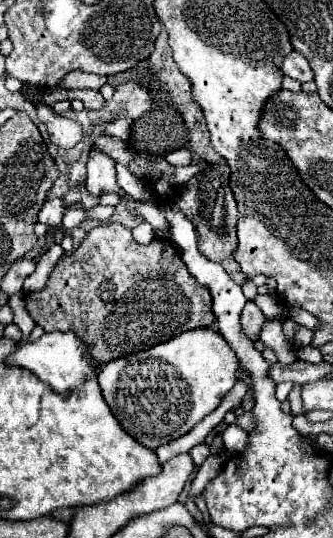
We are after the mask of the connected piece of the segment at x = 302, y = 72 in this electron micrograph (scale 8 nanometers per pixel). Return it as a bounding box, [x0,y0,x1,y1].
[281,51,313,83]

